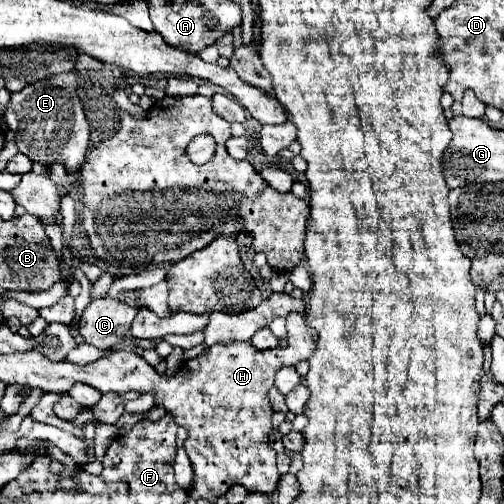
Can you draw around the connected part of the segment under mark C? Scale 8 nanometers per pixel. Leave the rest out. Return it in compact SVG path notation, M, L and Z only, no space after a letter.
M112 297L92 299L78 321L78 333L84 343L98 349L118 347L128 337L136 311L136 307L124 305Z

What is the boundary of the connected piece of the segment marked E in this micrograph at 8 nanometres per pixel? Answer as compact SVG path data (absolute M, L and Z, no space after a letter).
M70 71L26 85L24 89L12 93L4 113L8 127L16 135L16 145L24 155L44 165L62 163L70 173L78 171L84 163L90 141L90 125L82 99L78 97L78 77L78 73Z

